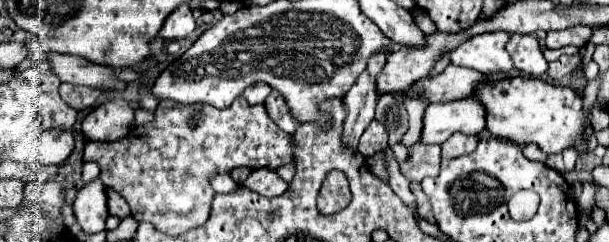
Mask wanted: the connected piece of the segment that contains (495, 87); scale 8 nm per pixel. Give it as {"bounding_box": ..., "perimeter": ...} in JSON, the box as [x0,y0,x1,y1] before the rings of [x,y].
{"bounding_box":[475,78,585,154],"perimeter":[[[503,78],[487,88],[479,88],[475,98],[483,108],[487,108],[487,128],[493,136],[511,140],[515,144],[537,144],[545,154],[559,154],[573,146],[577,152],[585,152],[583,136],[583,102],[569,86],[559,86],[545,82],[541,78]]]}

